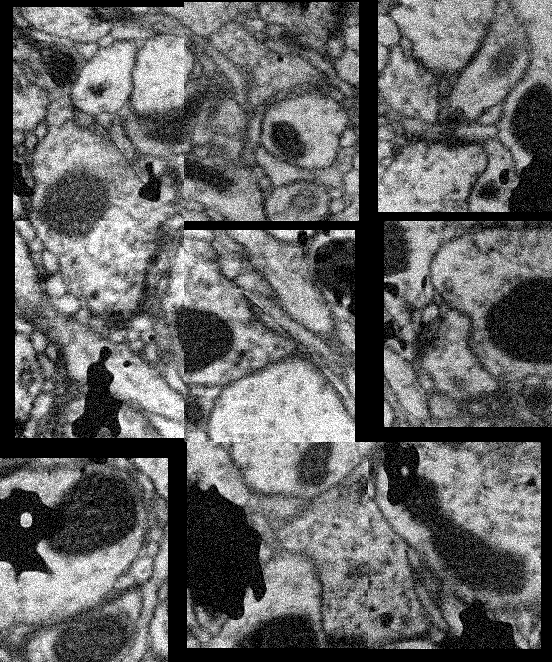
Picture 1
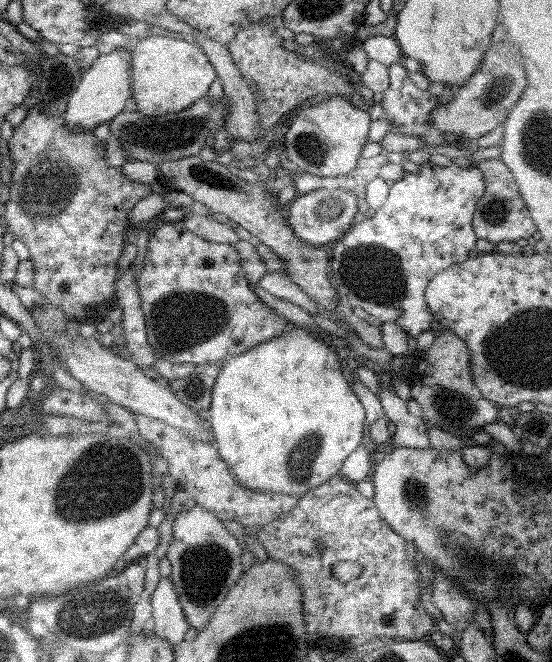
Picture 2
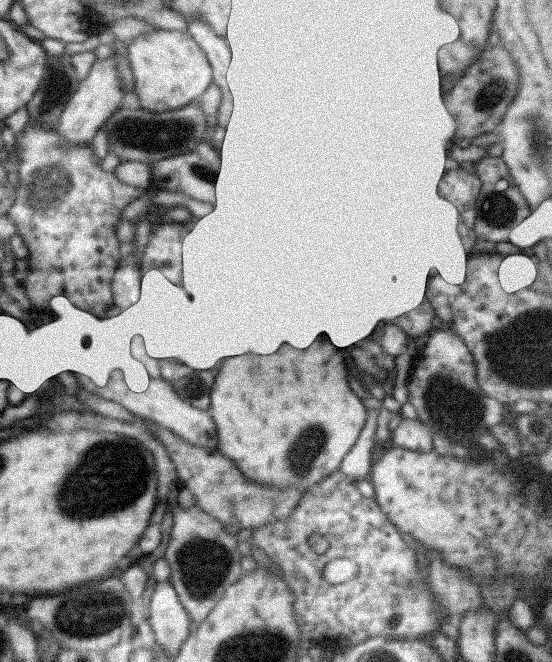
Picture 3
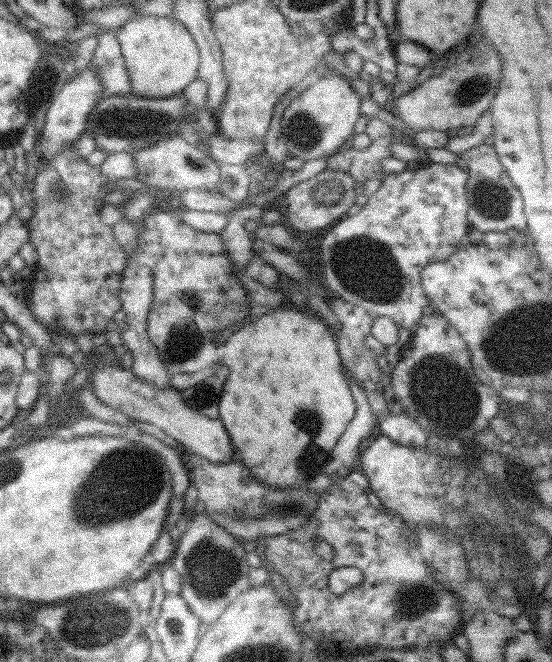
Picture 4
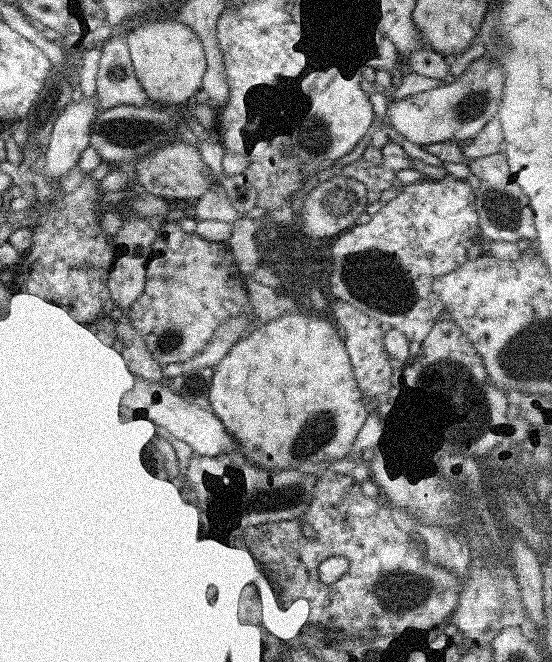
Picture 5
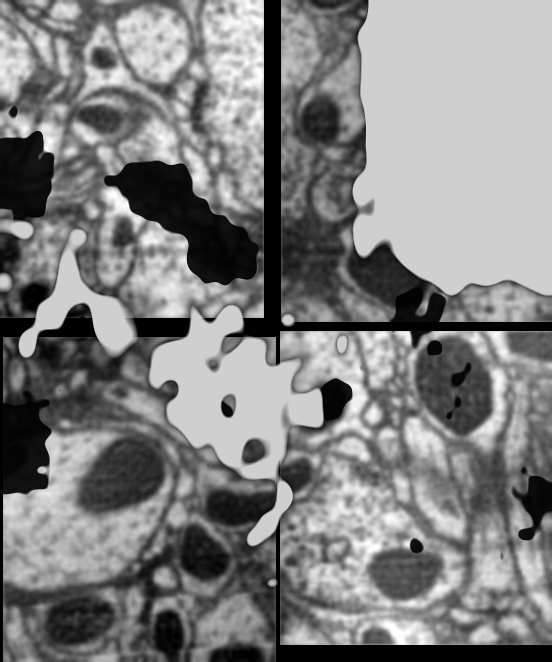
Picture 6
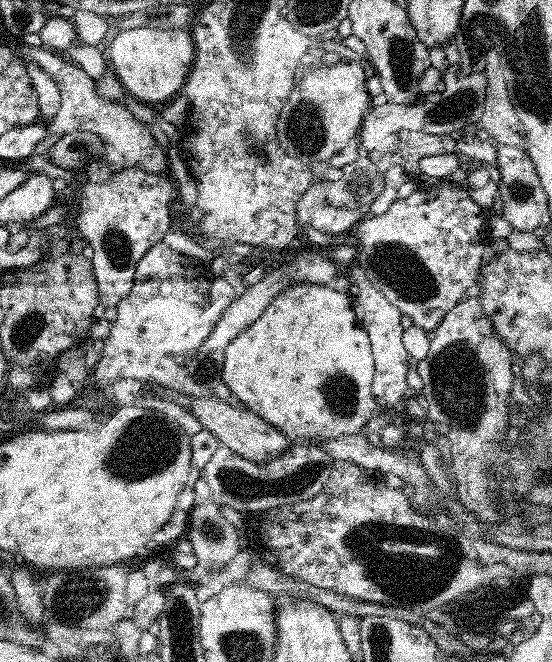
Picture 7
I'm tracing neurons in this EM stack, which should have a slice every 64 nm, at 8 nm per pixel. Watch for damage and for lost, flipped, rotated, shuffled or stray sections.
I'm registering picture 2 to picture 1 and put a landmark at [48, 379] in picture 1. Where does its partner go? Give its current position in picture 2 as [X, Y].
[21, 371]

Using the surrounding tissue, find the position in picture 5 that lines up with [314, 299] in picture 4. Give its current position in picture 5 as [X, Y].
[323, 309]

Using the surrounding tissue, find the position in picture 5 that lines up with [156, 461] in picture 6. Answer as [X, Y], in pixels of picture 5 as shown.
[153, 455]

